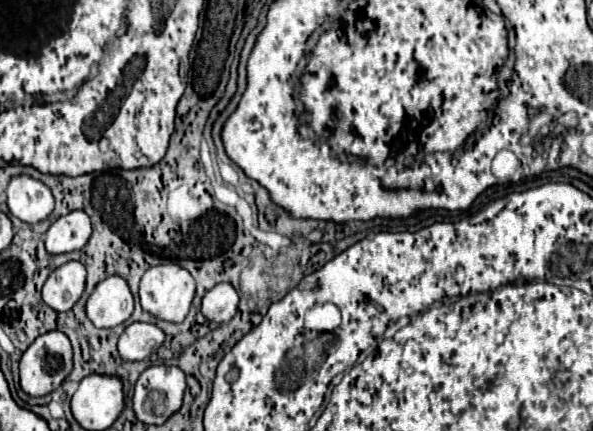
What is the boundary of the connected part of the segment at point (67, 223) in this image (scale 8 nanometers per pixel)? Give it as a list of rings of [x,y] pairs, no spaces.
[[[71,211],[59,217],[45,233],[45,247],[49,253],[69,253],[81,249],[91,237],[91,221],[85,211]]]

